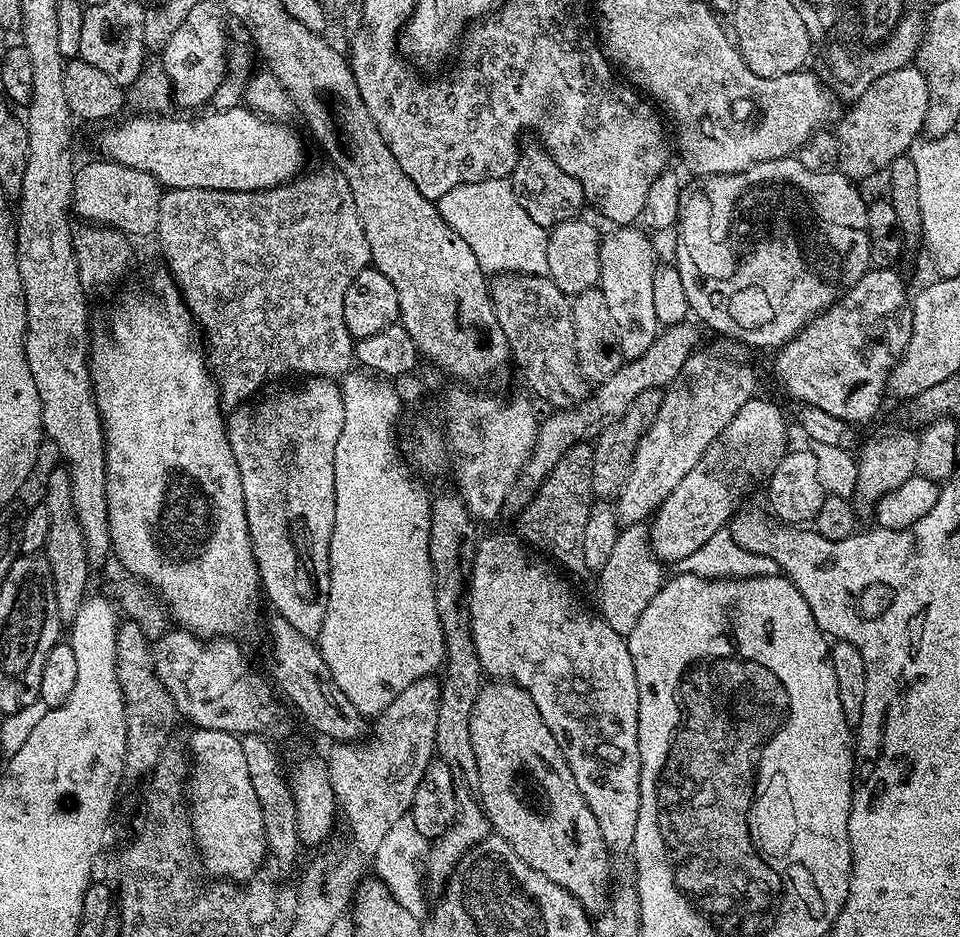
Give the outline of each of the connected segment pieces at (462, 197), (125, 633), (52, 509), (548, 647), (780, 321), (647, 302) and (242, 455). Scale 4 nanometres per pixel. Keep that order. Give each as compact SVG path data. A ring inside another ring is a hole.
M507 179L461 186L442 194L441 200L444 201L442 218L470 242L474 258L485 274L523 272L526 276L542 276L547 273L548 232L522 210Z
M124 620L116 630L116 669L118 686L124 695L124 713L126 714L126 762L124 771L129 777L147 777L156 767L158 758L169 747L168 735L178 721L176 704L170 698L166 686L158 682L154 670L150 642L134 626L134 622Z
M57 466L48 476L48 485L44 488L42 506L48 515L48 533L42 549L42 555L48 561L54 578L54 598L58 602L61 621L70 622L76 617L80 603L86 598L88 586L88 551L78 526L78 514L74 514L74 498L70 490L70 478L63 467Z
M488 536L477 548L475 545L474 551L471 553L470 571L466 576L466 603L476 660L480 663L481 673L485 677L511 678L530 694L530 698L534 700L534 706L538 706L538 714L542 714L542 722L546 722L546 726L550 726L550 734L554 734L554 738L570 766L570 774L574 774L574 782L578 782L578 790L582 790L582 794L586 798L586 806L590 806L590 814L594 814L594 818L598 818L598 827L602 829L602 838L606 842L609 853L627 853L634 842L634 830L638 826L638 806L640 805L638 678L634 674L634 658L630 658L627 639L619 636L614 630L610 630L610 626L600 615L593 609L591 612L579 600L575 590L563 580L565 577L543 555L534 554L529 545L519 539L516 540L499 540L496 536Z
M790 155L758 162L750 166L750 170L738 174L709 176L701 184L704 185L694 189L689 196L687 193L680 210L678 227L674 232L676 240L674 266L682 278L683 288L686 289L691 315L697 316L695 317L697 321L704 320L705 326L713 328L720 336L729 336L730 339L737 340L740 344L749 344L752 348L779 350L786 342L797 336L805 326L811 324L819 312L825 312L837 300L841 300L873 267L870 258L872 243L868 233L869 201L860 197L860 192L856 189L859 187L839 170L833 172L821 170L815 173L805 168L795 155Z
M616 226L609 236L600 241L600 293L606 298L606 306L610 310L610 318L616 327L616 345L620 347L621 357L625 361L637 360L654 346L658 329L658 314L654 314L654 278L658 275L658 257L649 233L640 226Z
M314 376L303 381L304 388L280 388L269 396L261 395L251 402L245 402L235 409L236 412L227 421L228 440L231 442L234 456L238 462L240 477L242 478L242 494L246 506L246 522L248 533L252 539L252 549L256 565L260 570L260 584L263 593L276 606L279 619L290 622L294 630L309 638L319 637L322 622L326 614L328 601L328 547L334 526L334 510L336 509L336 495L334 494L334 450L338 450L338 438L342 434L342 422L346 418L344 409L344 394L341 385L335 379Z

